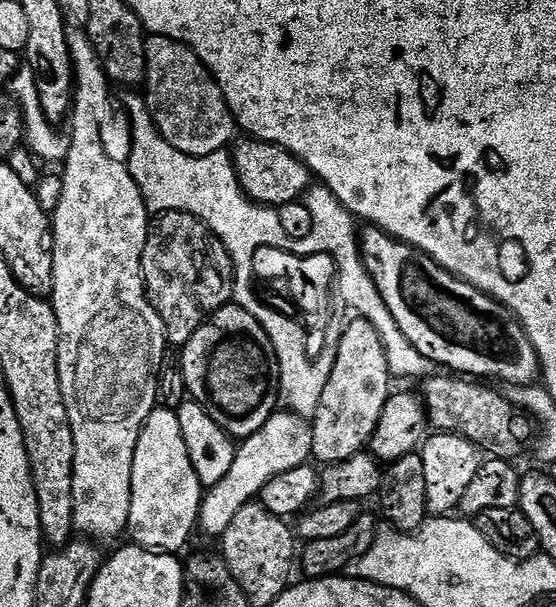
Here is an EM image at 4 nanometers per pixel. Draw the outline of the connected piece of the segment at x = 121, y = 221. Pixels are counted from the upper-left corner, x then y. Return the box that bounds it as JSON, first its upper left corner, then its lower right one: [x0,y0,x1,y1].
[50,26,164,542]

